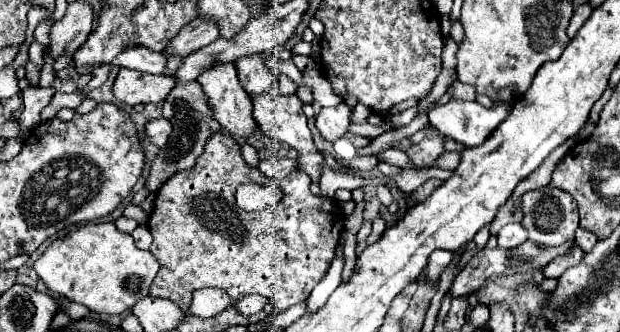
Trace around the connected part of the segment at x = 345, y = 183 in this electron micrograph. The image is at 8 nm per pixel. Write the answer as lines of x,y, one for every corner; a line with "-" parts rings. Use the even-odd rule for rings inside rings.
326,165
326,171
322,173
322,197
326,197
332,205
336,203
336,191
338,189
348,189
348,191
354,191
362,185
368,185
368,179
362,179
362,177
356,177
356,175
346,175
346,173
338,173
338,171
332,171
328,165

